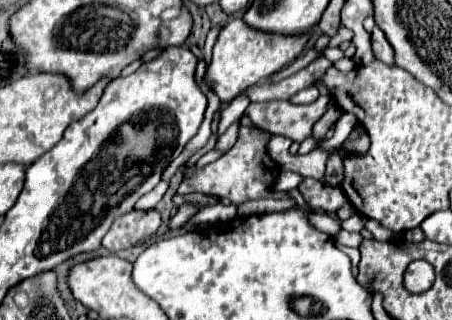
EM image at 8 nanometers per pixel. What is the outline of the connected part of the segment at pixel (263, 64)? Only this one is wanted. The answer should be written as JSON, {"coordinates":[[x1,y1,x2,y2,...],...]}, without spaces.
{"coordinates":[[230,18,228,24,220,30,220,36,214,44,212,60,206,68,202,82,220,98,220,102,228,102,240,92,244,92,246,88,254,86,258,80,268,78,270,74,278,72,282,66,296,60,302,54,308,38,310,38,310,32,304,36,292,36,292,38,258,32,246,26,240,18]]}

